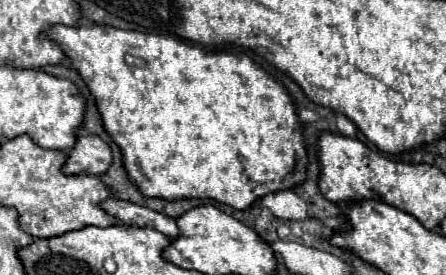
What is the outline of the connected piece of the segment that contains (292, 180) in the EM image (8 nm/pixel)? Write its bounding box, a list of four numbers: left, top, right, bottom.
[44,25,308,211]

